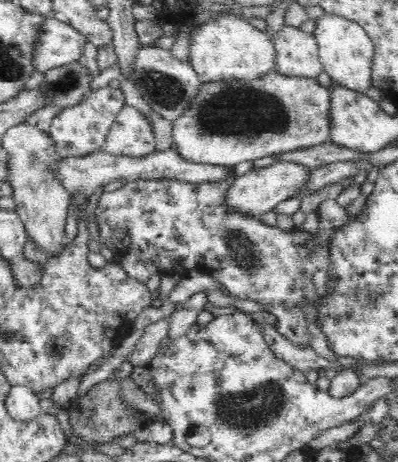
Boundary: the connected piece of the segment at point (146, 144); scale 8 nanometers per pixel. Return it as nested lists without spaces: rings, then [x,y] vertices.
[[[124,105],[110,125],[102,145],[108,156],[143,158],[155,151],[154,134],[150,122],[130,105]]]

